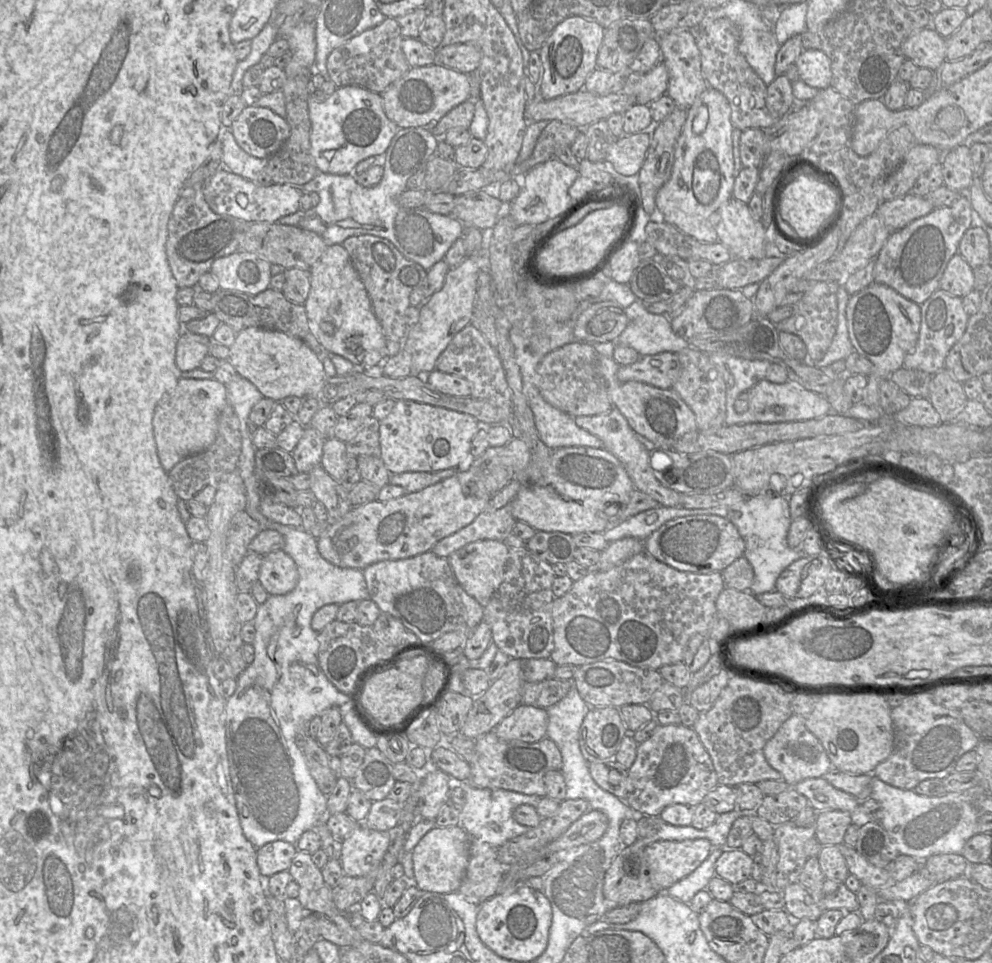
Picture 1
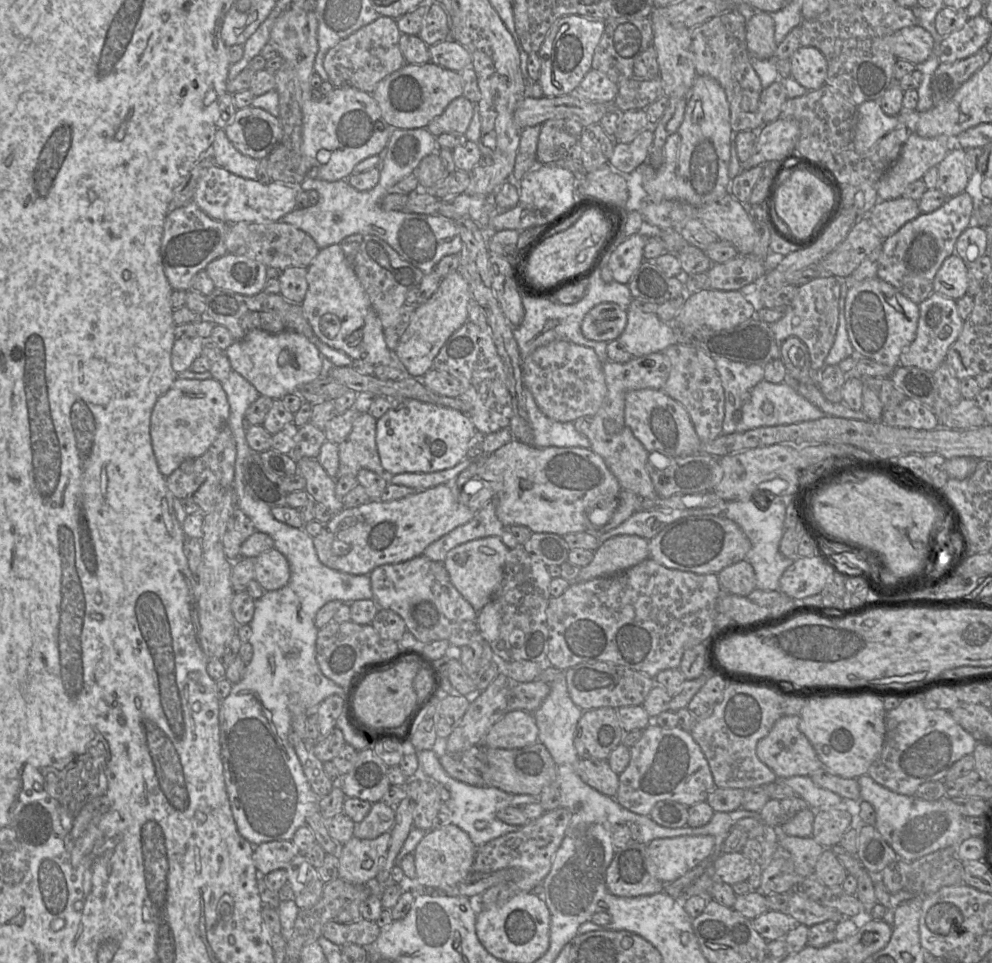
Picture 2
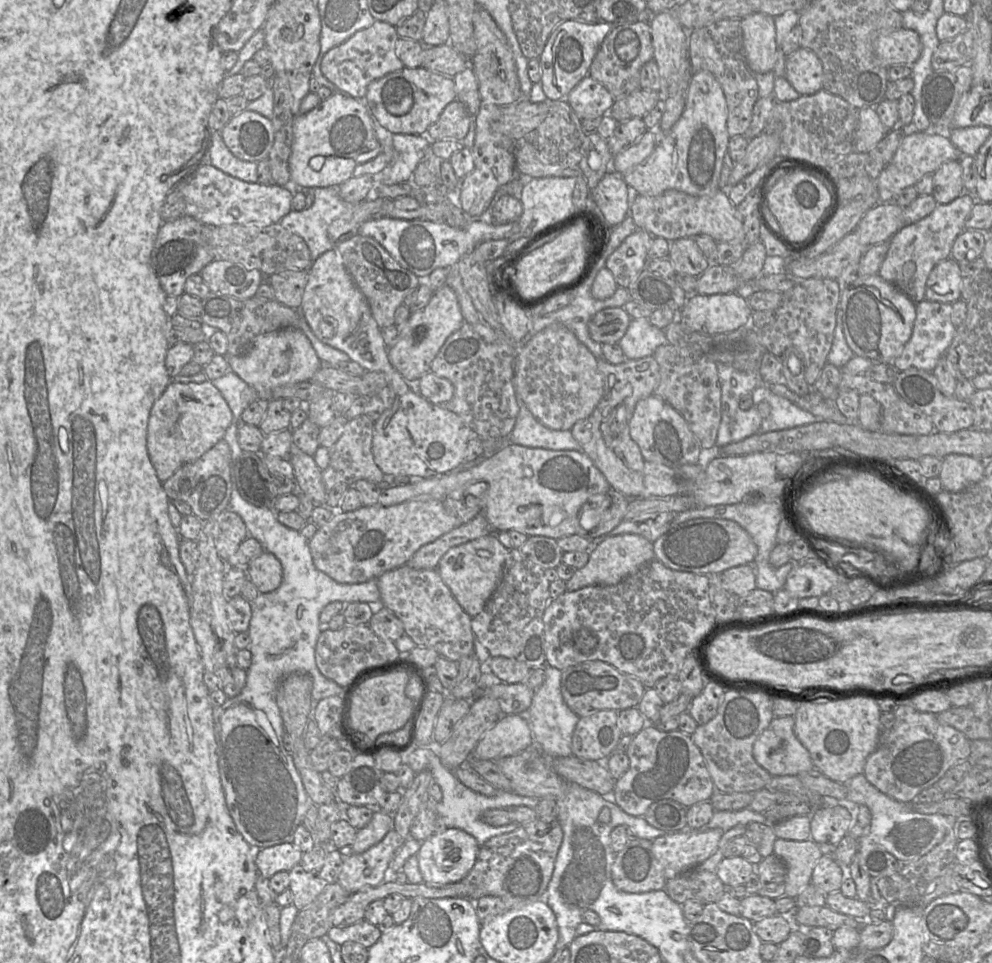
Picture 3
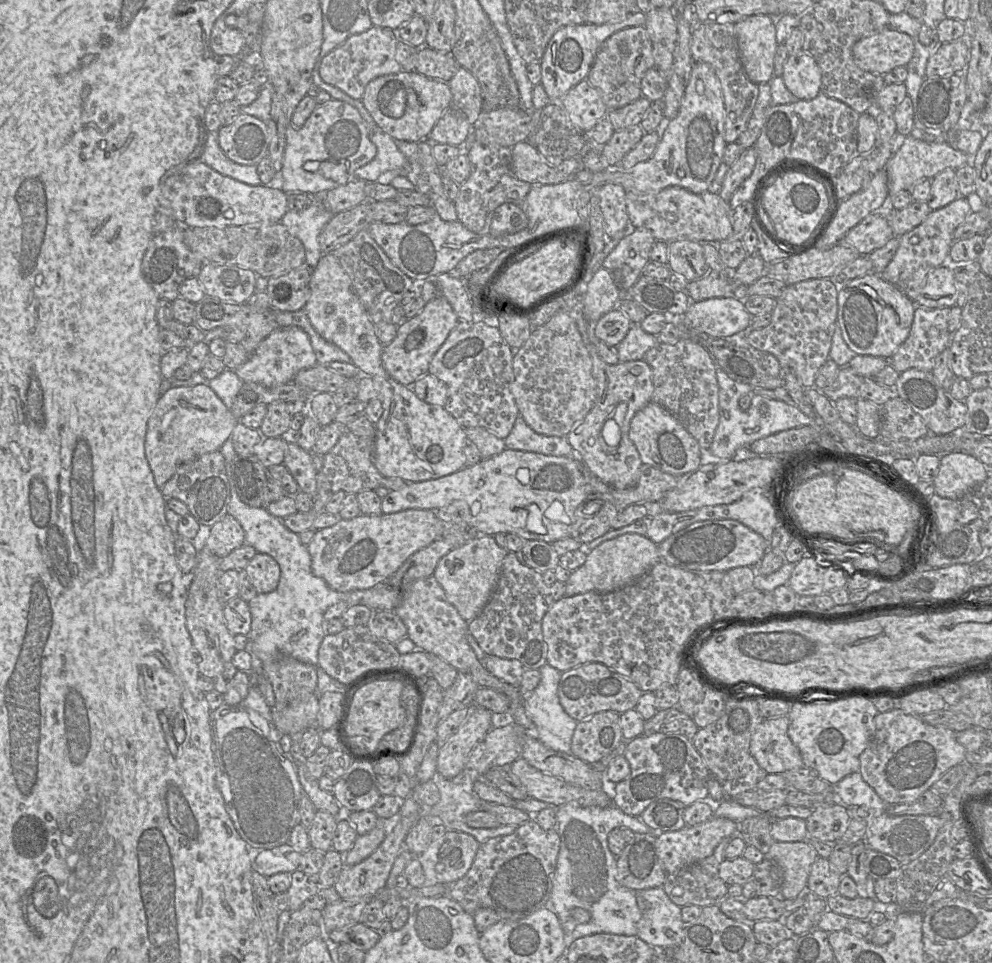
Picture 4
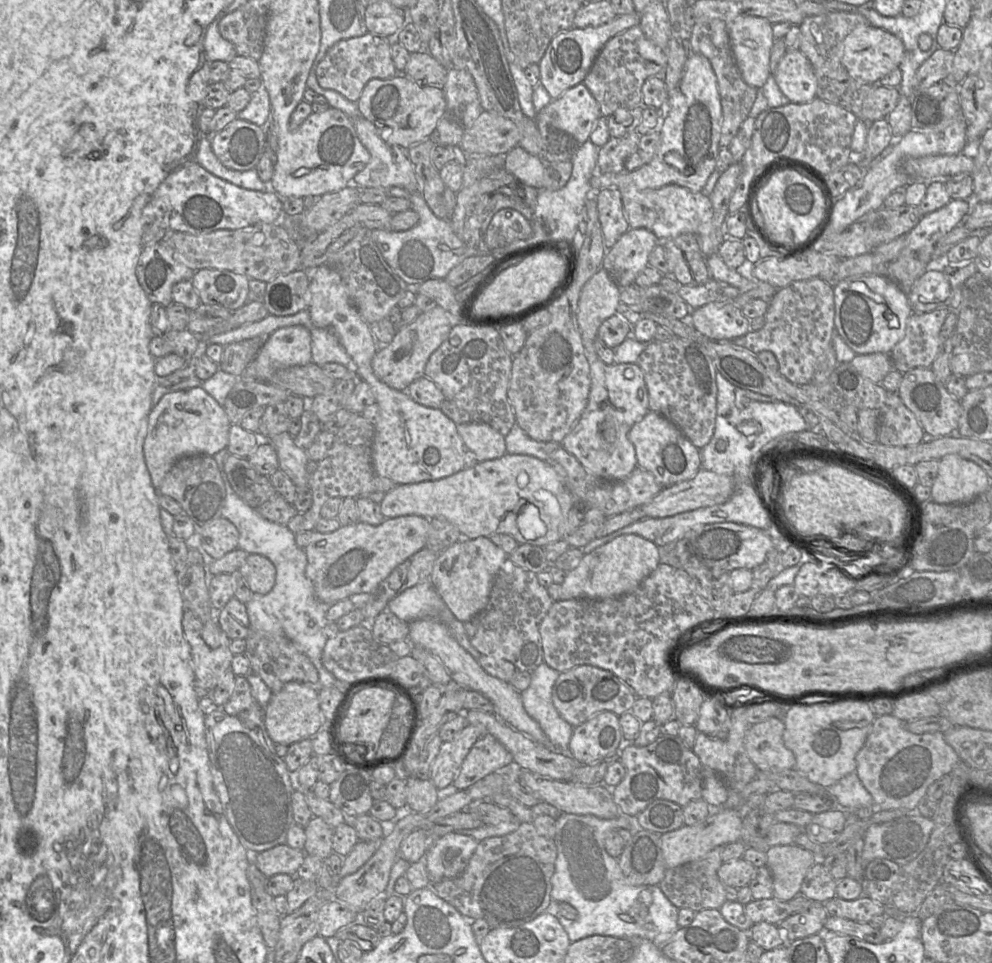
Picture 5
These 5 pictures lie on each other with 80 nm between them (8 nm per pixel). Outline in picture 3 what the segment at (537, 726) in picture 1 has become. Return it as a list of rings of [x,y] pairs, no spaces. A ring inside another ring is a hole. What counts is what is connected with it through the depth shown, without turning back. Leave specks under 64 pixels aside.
[[[523,714],[503,715],[487,730],[471,753],[472,758],[498,761],[534,746],[530,724]]]

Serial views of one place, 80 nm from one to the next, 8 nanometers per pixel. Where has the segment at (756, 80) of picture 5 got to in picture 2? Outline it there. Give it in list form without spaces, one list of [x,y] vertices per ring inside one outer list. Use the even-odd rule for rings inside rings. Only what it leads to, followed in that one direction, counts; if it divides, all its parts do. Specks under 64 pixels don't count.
[[[754,12],[746,20],[746,43],[751,57],[769,59],[775,56],[775,24],[766,12]]]

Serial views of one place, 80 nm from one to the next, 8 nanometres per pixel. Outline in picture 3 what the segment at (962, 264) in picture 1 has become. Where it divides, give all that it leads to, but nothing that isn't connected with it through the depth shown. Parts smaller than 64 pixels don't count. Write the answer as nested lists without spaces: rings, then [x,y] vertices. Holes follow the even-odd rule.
[[[953,258],[939,262],[928,276],[925,300],[954,303],[961,299],[962,279],[960,265]]]

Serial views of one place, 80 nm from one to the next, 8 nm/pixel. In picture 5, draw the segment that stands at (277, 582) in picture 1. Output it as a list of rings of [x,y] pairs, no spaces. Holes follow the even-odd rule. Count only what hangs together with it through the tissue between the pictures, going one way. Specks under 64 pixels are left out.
[[[249,554],[239,568],[239,575],[243,577],[253,593],[266,595],[275,585],[276,568],[267,557]]]

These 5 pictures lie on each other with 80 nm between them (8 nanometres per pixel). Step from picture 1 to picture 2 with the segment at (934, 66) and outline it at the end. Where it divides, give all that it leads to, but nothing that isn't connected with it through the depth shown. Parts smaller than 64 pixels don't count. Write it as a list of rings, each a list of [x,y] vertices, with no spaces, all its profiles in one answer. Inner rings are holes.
[[[919,25],[902,28],[890,38],[890,50],[897,60],[905,60],[914,65],[927,60],[933,47],[932,35]]]

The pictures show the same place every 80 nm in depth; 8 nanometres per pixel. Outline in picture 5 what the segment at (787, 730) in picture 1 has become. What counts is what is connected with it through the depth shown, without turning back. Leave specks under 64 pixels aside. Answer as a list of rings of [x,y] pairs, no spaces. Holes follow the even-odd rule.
[[[777,717],[749,727],[745,736],[745,749],[759,771],[795,768],[795,756],[783,741],[784,729],[784,721]]]

